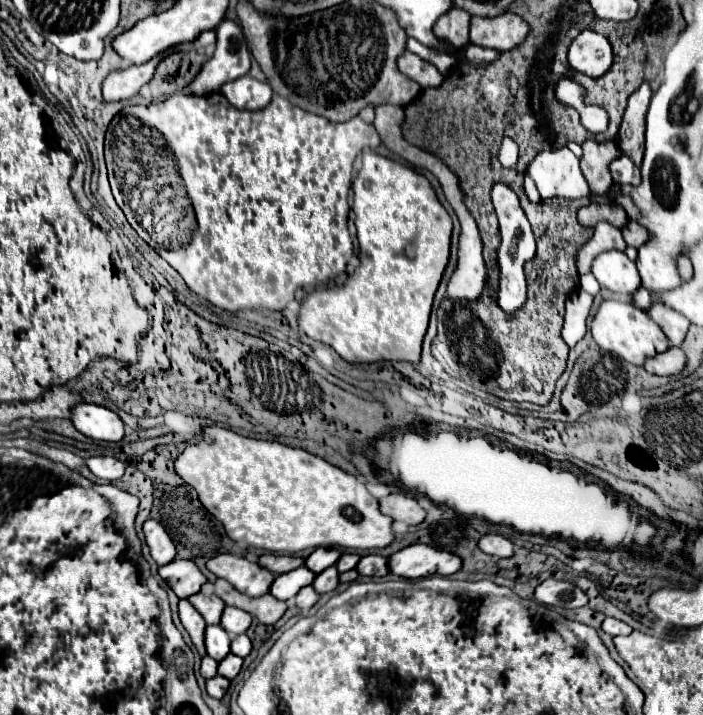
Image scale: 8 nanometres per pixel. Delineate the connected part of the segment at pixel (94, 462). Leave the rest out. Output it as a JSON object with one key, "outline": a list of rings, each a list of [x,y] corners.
{"outline":[[[90,457],[86,465],[98,479],[104,481],[118,481],[126,469],[126,465],[114,457]]]}

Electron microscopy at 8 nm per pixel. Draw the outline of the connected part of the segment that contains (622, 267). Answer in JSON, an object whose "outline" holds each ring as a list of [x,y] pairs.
{"outline":[[[606,251],[598,255],[592,265],[592,275],[598,279],[600,287],[614,293],[634,295],[642,287],[636,265],[620,251]]]}

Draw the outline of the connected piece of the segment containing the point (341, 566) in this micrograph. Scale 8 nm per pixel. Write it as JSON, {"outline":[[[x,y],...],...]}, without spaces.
{"outline":[[[344,553],[344,555],[338,559],[338,563],[336,563],[336,567],[338,567],[338,573],[344,573],[344,571],[350,571],[350,569],[354,569],[358,561],[360,561],[360,557],[358,557],[356,553]]]}

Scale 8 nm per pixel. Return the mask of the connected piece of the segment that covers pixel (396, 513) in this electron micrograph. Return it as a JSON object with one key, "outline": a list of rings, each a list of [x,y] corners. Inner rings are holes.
{"outline":[[[404,491],[380,499],[380,511],[394,521],[404,521],[408,525],[418,525],[426,519],[426,511],[418,505],[414,495]]]}

